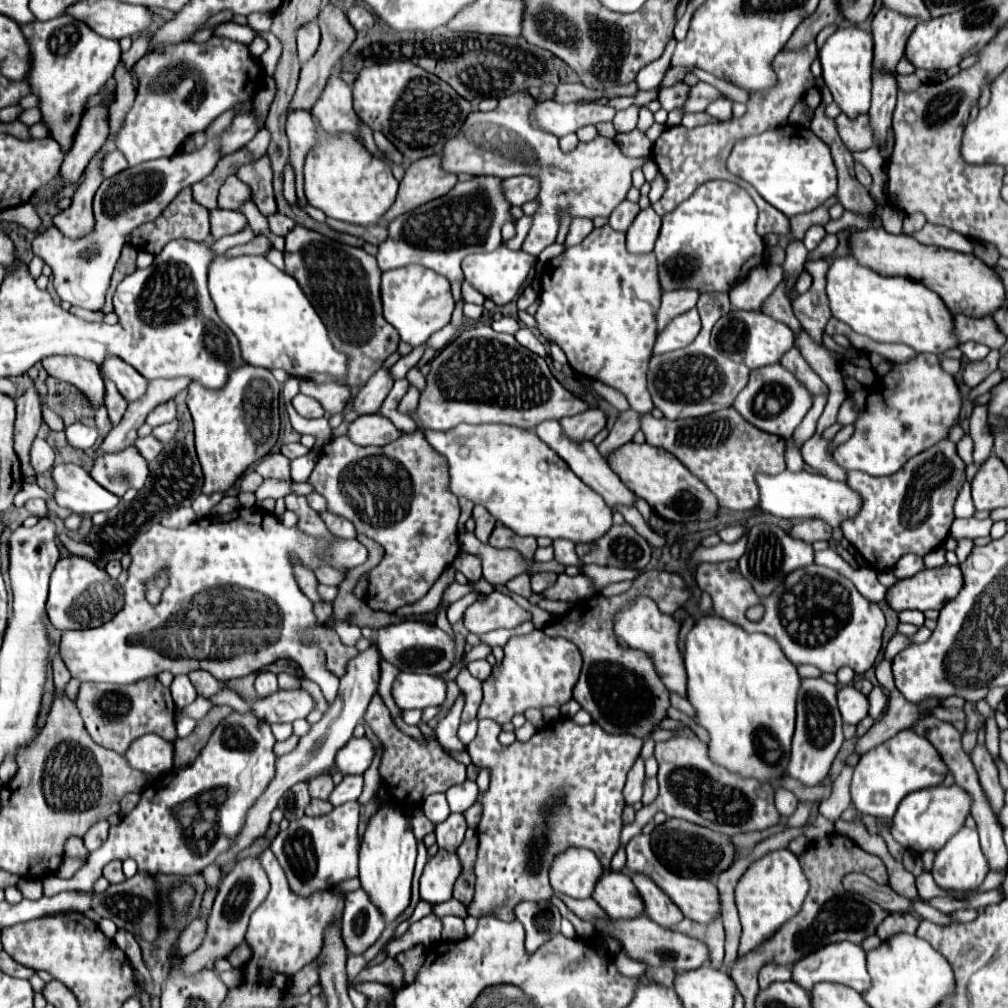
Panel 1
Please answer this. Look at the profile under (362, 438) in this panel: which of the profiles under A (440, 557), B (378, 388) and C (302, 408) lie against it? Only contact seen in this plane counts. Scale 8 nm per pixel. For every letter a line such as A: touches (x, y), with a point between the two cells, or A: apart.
A: touches (372, 445)
B: touches (370, 413)
C: apart

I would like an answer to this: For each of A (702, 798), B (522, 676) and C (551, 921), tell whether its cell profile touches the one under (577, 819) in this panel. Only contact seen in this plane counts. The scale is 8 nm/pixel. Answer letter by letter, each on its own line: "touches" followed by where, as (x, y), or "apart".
A: touches (620, 834)
B: touches (490, 719)
C: touches (527, 900)

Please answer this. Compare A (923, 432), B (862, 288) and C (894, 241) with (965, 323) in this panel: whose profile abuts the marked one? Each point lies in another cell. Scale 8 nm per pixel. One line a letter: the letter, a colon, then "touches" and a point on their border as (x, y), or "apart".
A: apart
B: touches (954, 330)
C: touches (972, 316)

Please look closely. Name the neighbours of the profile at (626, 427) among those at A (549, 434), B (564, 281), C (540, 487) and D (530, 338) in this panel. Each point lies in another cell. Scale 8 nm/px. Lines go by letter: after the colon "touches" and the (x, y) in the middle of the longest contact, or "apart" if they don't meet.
A: touches (599, 452)
B: touches (636, 410)
C: apart
D: apart

